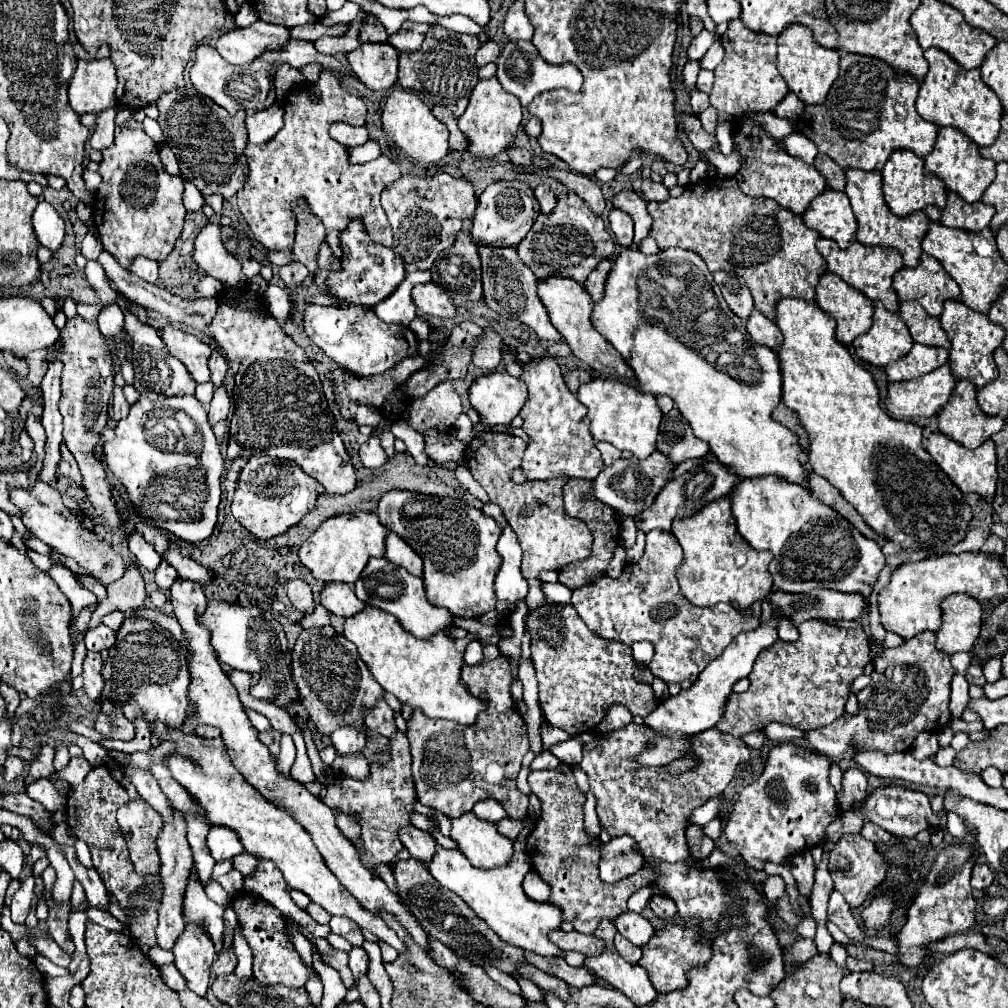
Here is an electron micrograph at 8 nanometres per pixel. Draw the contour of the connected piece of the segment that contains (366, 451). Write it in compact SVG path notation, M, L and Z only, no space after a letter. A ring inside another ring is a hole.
M371 434L371 440L361 444L359 456L361 456L361 462L363 462L367 468L379 468L379 466L383 466L383 464L387 462L387 454L385 454L385 450L383 450L381 444L379 444L377 434Z

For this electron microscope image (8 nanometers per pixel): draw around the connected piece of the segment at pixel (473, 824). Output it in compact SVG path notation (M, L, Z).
M473 814L453 818L451 838L457 840L459 850L477 868L499 868L511 862L515 850L513 840L501 836L491 822L483 822Z

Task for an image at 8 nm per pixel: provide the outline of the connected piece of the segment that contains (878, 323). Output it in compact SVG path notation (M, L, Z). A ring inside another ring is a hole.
M875 300L873 326L869 332L857 336L853 346L861 360L875 366L887 366L911 350L913 338L901 316L897 312L889 312L879 300Z

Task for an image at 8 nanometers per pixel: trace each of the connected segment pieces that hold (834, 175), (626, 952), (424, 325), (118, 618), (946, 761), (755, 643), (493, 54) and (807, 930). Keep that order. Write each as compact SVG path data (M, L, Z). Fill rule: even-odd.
M817 154L813 166L825 176L829 188L833 188L833 190L843 190L845 188L845 174L843 174L841 166L835 160L831 160L829 156Z
M615 936L615 948L617 948L617 952L627 960L627 962L631 962L631 964L637 964L639 962L639 958L641 958L641 948L637 948L637 946L633 946L627 938L623 938L623 936Z
M416 317L410 324L409 328L413 330L418 340L427 340L430 334L430 325L422 317Z
M117 610L117 612L107 614L107 616L105 616L105 620L103 620L103 624L105 624L105 626L109 626L111 630L119 630L119 628L123 626L123 620L125 620L125 614Z
M951 746L939 750L939 752L935 754L935 762L937 762L939 766L953 766L953 762L955 762L955 750L953 750Z
M775 618L763 622L757 630L741 632L723 650L723 654L699 674L699 680L689 690L683 690L679 696L669 696L667 700L663 700L659 704L659 708L655 708L655 712L651 712L651 716L645 718L645 724L655 728L659 732L659 736L663 736L663 740L659 740L659 744L655 744L655 748L643 752L639 756L639 764L647 764L647 766L669 764L671 760L675 760L675 752L683 752L683 748L687 748L687 744L683 744L683 736L693 736L695 732L713 728L723 714L723 704L725 704L727 696L731 694L733 684L737 680L749 676L757 654L763 648L771 646L775 640L777 640L777 620Z
M489 40L487 44L481 44L481 48L479 48L477 56L475 56L477 66L485 66L489 62L495 62L499 58L499 52L501 52L501 48L493 40Z
M805 917L796 927L797 932L802 938L814 939L816 933L815 920L810 917Z

